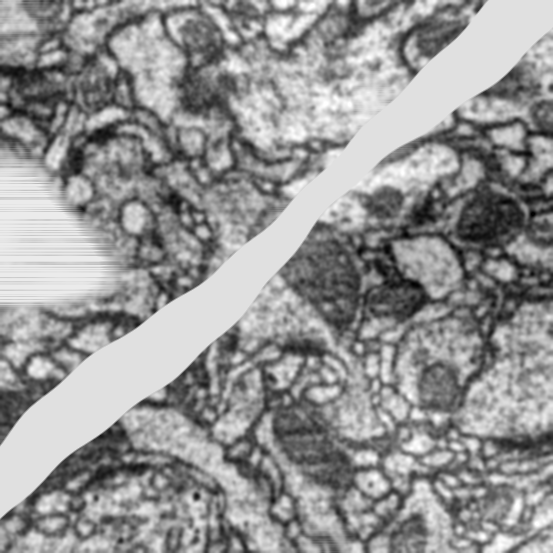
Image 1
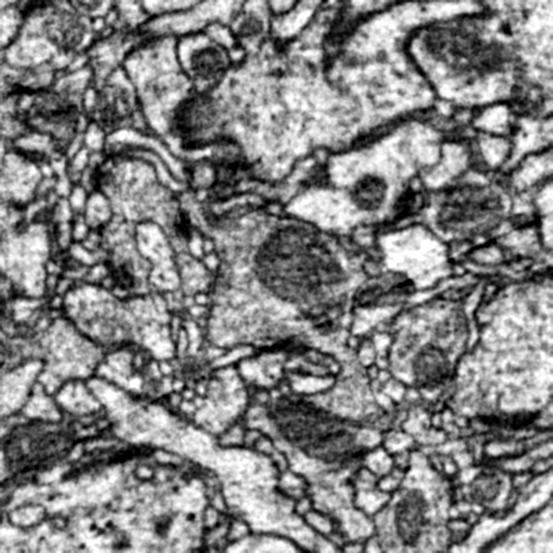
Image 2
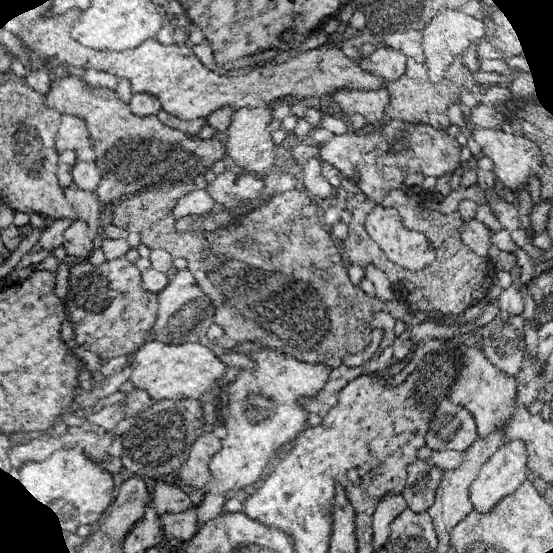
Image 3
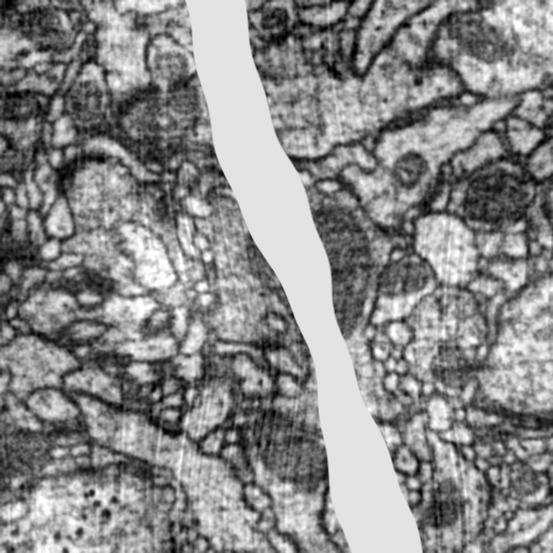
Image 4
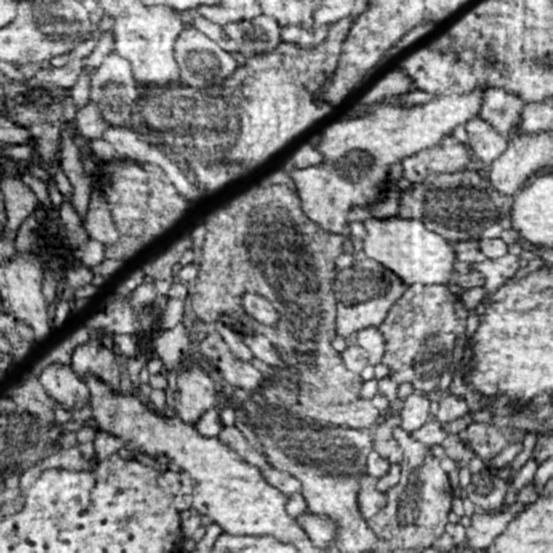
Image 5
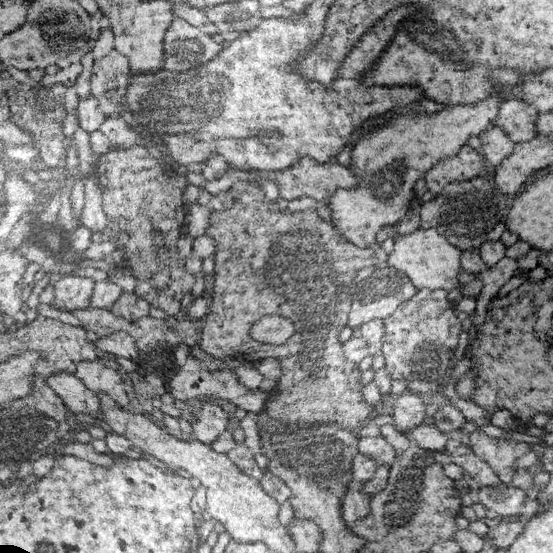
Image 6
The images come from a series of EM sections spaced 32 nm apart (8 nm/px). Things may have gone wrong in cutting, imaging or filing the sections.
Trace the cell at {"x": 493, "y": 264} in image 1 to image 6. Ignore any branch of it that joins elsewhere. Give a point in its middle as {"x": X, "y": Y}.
{"x": 493, "y": 253}

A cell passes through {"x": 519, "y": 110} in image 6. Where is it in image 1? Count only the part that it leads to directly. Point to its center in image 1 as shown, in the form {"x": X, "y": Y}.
{"x": 513, "y": 136}

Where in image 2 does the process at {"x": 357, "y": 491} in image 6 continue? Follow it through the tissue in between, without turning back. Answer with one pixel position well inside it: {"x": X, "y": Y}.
{"x": 368, "y": 498}

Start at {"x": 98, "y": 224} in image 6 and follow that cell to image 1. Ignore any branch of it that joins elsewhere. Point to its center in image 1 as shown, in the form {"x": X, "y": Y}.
{"x": 78, "y": 191}

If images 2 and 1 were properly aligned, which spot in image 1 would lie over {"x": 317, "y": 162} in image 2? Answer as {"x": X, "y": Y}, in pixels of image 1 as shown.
{"x": 315, "y": 153}

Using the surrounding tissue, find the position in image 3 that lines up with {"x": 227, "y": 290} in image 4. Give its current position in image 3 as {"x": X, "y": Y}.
{"x": 318, "y": 243}

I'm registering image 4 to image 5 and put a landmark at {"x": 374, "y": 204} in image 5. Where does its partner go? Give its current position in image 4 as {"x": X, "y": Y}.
{"x": 428, "y": 203}

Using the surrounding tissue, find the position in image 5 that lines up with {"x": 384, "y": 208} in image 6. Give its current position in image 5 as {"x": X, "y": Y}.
{"x": 353, "y": 188}

